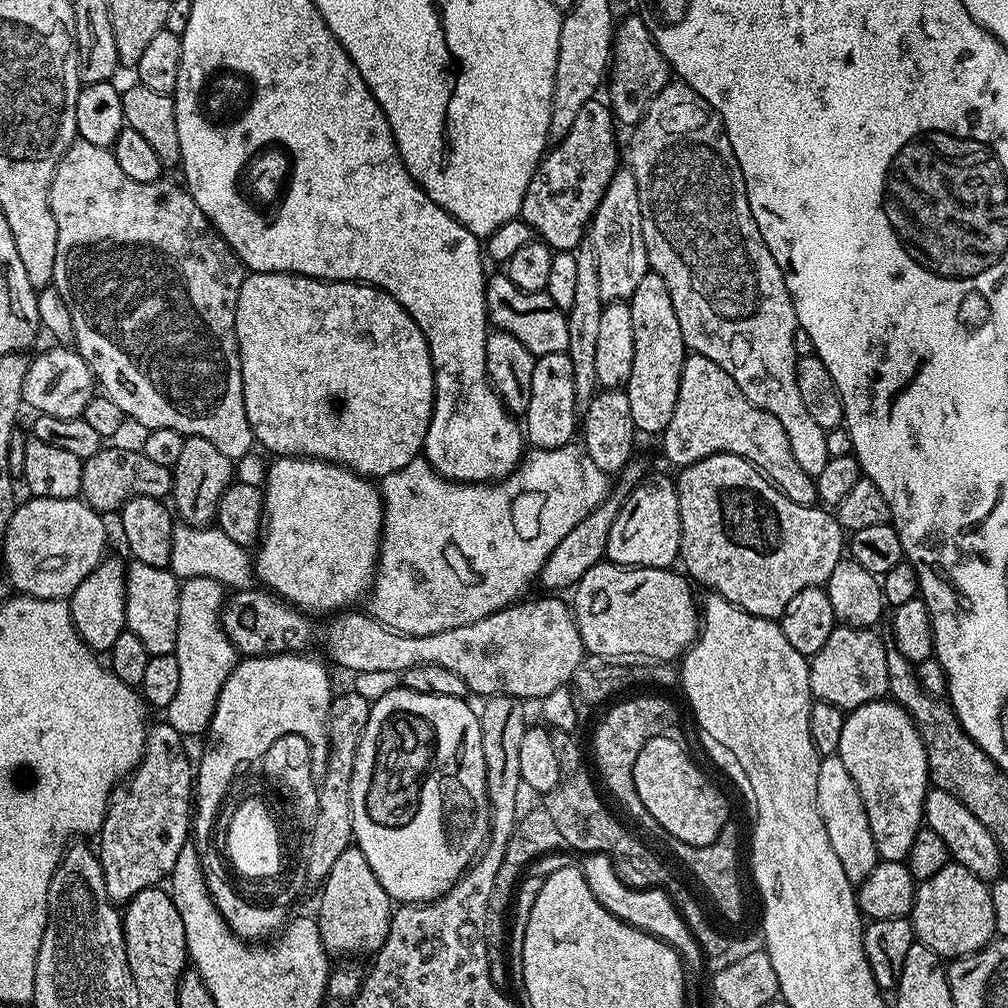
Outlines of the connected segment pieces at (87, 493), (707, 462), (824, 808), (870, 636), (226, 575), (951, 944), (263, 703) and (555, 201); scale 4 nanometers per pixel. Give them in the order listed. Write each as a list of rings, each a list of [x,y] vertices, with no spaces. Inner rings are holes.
[[[101,447],[98,454],[94,454],[89,460],[84,461],[82,466],[82,486],[80,487],[80,496],[85,504],[89,504],[91,508],[101,514],[119,513],[122,505],[130,498],[138,498],[145,496],[146,498],[154,498],[155,500],[164,500],[171,497],[172,494],[172,469],[166,466],[158,466],[158,462],[150,462],[150,458],[146,458],[143,450],[136,452],[132,448],[108,448]]]
[[[715,452],[698,462],[683,465],[679,472],[680,476],[675,477],[678,490],[678,510],[680,511],[680,554],[678,560],[681,565],[684,563],[683,571],[697,585],[699,585],[698,583],[705,584],[705,589],[717,592],[719,596],[726,598],[732,604],[737,604],[742,610],[755,616],[765,616],[768,620],[779,618],[786,610],[790,598],[794,598],[794,594],[807,588],[819,588],[827,585],[834,566],[838,566],[838,562],[846,552],[846,533],[827,507],[790,502],[790,498],[786,498],[786,494],[782,494],[775,484],[771,484],[760,469],[753,466],[746,458],[735,456],[729,452]]]
[[[837,755],[823,757],[818,766],[818,810],[822,814],[826,834],[830,834],[830,846],[834,846],[834,854],[838,854],[842,870],[846,870],[846,878],[853,886],[860,885],[870,870],[874,870],[878,857],[862,795],[842,758]]]
[[[838,626],[826,638],[826,646],[818,650],[815,656],[811,657],[808,665],[810,674],[810,690],[816,700],[830,702],[834,706],[851,710],[862,706],[864,703],[874,702],[888,696],[888,679],[886,678],[886,640],[879,636],[879,631],[870,628],[846,628]]]
[[[177,523],[174,546],[170,552],[170,569],[181,581],[190,578],[211,578],[228,590],[248,590],[254,584],[254,560],[243,544],[226,538],[215,526],[196,528],[192,524]]]
[[[956,861],[917,885],[910,919],[915,939],[946,960],[969,956],[991,943],[996,934],[991,887]]]
[[[308,655],[250,656],[241,659],[230,674],[230,678],[226,678],[222,686],[222,694],[218,694],[218,702],[214,706],[212,721],[206,733],[208,749],[201,754],[200,760],[198,756],[198,763],[194,768],[194,811],[191,826],[193,833],[217,831],[216,797],[221,793],[225,782],[232,777],[232,770],[242,766],[245,761],[252,761],[253,757],[264,752],[268,744],[271,744],[277,736],[281,736],[281,733],[303,733],[308,740],[311,740],[318,757],[328,754],[328,715],[334,699],[332,676],[328,673],[329,665],[323,659],[315,660]]]
[[[593,98],[586,102],[586,106],[582,106],[578,118],[574,118],[571,130],[555,146],[545,151],[539,166],[536,167],[536,173],[530,178],[530,186],[526,186],[526,198],[522,198],[519,219],[527,223],[531,231],[549,248],[557,252],[570,252],[585,243],[590,232],[592,215],[602,202],[602,194],[618,167],[616,128],[618,129],[618,124],[612,115],[611,107],[603,99]]]

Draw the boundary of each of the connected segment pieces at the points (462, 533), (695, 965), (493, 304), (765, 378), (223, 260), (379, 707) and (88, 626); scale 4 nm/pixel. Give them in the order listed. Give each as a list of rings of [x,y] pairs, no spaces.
[[[572,447],[532,448],[510,475],[486,484],[458,484],[455,480],[448,480],[437,474],[423,458],[411,460],[409,464],[402,466],[402,470],[383,477],[378,484],[380,497],[384,500],[380,559],[376,561],[376,578],[366,597],[366,608],[370,615],[390,630],[400,632],[403,636],[425,636],[438,634],[442,630],[454,630],[454,626],[466,626],[470,622],[478,622],[498,610],[517,603],[525,595],[523,592],[539,577],[546,558],[550,558],[554,546],[558,546],[558,542],[562,542],[562,538],[566,538],[566,534],[570,534],[570,530],[574,530],[574,526],[598,508],[602,501],[609,499],[609,473],[598,470],[598,466],[594,466],[594,462],[587,459],[579,447],[576,447],[577,449]]]
[[[588,854],[583,857],[582,871],[586,878],[586,886],[598,898],[598,902],[610,914],[614,914],[622,922],[642,930],[642,934],[650,934],[662,942],[666,942],[675,950],[686,973],[686,980],[689,985],[696,984],[700,980],[700,960],[702,961],[701,949],[697,940],[688,928],[686,922],[680,916],[680,911],[673,904],[672,897],[666,891],[657,888],[631,888],[624,885],[622,879],[614,872],[611,858],[605,854]]]
[[[506,274],[500,276],[489,275],[484,285],[486,294],[486,306],[488,307],[488,319],[501,332],[514,334],[526,350],[530,350],[533,356],[539,358],[546,354],[558,354],[568,351],[570,342],[570,330],[565,309],[549,298],[547,291],[527,292],[514,282]]]
[[[670,82],[650,102],[646,114],[635,125],[632,136],[632,161],[630,167],[634,178],[638,178],[638,202],[642,210],[642,238],[646,242],[646,254],[648,255],[648,266],[651,271],[657,272],[666,282],[670,290],[670,302],[674,306],[674,314],[678,314],[678,326],[682,330],[685,349],[697,356],[710,358],[710,362],[718,362],[730,378],[762,410],[774,414],[778,422],[782,422],[782,430],[786,430],[786,438],[790,438],[790,450],[794,450],[794,458],[798,466],[806,470],[806,474],[815,477],[822,474],[826,467],[829,454],[826,450],[826,430],[810,418],[806,411],[806,405],[802,402],[802,394],[798,394],[798,382],[796,381],[797,355],[794,350],[794,334],[798,327],[794,306],[790,294],[786,290],[786,282],[782,278],[782,270],[778,262],[774,262],[774,254],[762,242],[762,234],[758,230],[758,222],[754,222],[754,214],[750,210],[750,202],[746,198],[746,186],[742,178],[742,170],[738,166],[738,158],[734,158],[734,150],[730,146],[730,138],[724,133],[724,122],[716,115],[715,110],[699,96],[689,84],[683,82]]]
[[[79,138],[73,140],[54,170],[48,199],[54,222],[58,222],[58,254],[54,258],[52,284],[58,290],[58,294],[66,298],[66,306],[70,306],[70,318],[74,318],[72,334],[75,350],[96,375],[99,391],[114,402],[129,421],[137,420],[144,430],[165,428],[178,430],[185,438],[201,436],[214,442],[214,446],[218,446],[218,450],[222,450],[226,458],[235,462],[249,455],[254,448],[252,427],[246,418],[244,405],[240,347],[236,341],[236,307],[246,269],[243,262],[236,257],[236,251],[225,242],[224,237],[208,221],[204,211],[196,205],[187,187],[177,184],[171,184],[167,178],[154,182],[134,182],[134,178],[129,178],[122,166],[118,166],[111,148],[94,146],[94,142],[86,142]]]
[[[397,686],[389,692],[381,694],[377,700],[371,701],[370,718],[366,722],[366,730],[358,742],[358,750],[354,758],[354,770],[350,782],[350,802],[352,803],[352,838],[355,847],[366,854],[366,862],[370,862],[370,870],[374,870],[374,878],[382,882],[382,890],[394,902],[405,904],[427,904],[446,895],[461,876],[467,872],[472,861],[476,859],[486,840],[488,826],[488,787],[486,786],[486,758],[482,754],[482,730],[477,709],[468,705],[467,699],[446,698],[438,694],[418,694],[414,690]]]
[[[105,558],[71,594],[72,624],[86,646],[97,654],[111,653],[118,634],[126,631],[127,582],[125,561]]]

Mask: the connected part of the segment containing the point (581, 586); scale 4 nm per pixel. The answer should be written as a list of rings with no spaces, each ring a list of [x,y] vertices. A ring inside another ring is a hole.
[[[601,562],[586,570],[570,599],[585,653],[594,656],[645,656],[657,662],[679,661],[695,644],[702,616],[698,611],[698,600],[692,597],[693,585],[677,572],[666,568],[627,569],[611,562]]]

